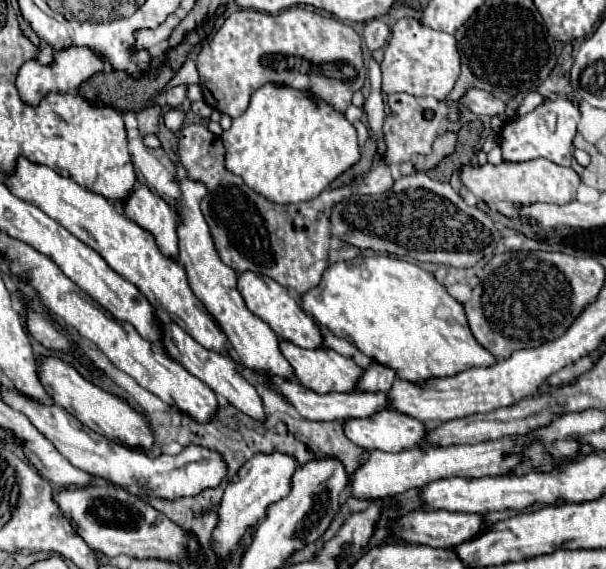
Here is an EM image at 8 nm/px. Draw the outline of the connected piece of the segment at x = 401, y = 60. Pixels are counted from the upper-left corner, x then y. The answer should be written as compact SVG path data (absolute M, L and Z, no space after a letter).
M400 19L392 27L390 43L384 47L382 67L382 91L384 93L410 93L416 97L432 95L438 101L446 99L460 75L460 53L454 35L428 29L416 19Z

